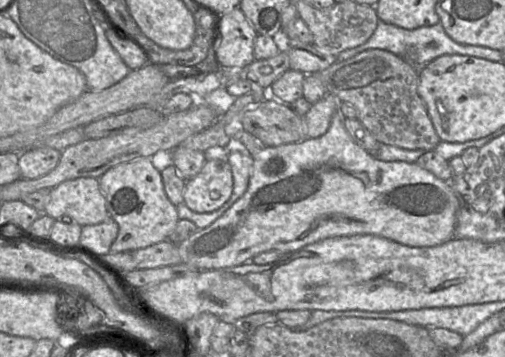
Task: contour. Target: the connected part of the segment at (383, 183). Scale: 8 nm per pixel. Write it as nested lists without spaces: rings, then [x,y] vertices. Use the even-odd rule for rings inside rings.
[[[338,108],[333,114],[327,132],[317,138],[305,138],[302,141],[284,144],[280,146],[265,146],[259,139],[246,131],[239,131],[234,139],[241,142],[250,153],[253,159],[252,175],[246,192],[218,219],[209,226],[198,229],[190,237],[177,245],[182,263],[192,265],[199,270],[213,270],[226,267],[233,267],[250,262],[256,255],[276,250],[281,253],[292,253],[300,250],[308,244],[318,242],[330,237],[352,236],[358,234],[371,234],[385,237],[395,242],[412,247],[432,247],[443,244],[454,238],[456,226],[456,214],[459,209],[459,200],[452,189],[450,182],[437,178],[431,172],[421,168],[418,164],[404,161],[382,161],[368,153],[348,134],[344,126],[345,117]]]

